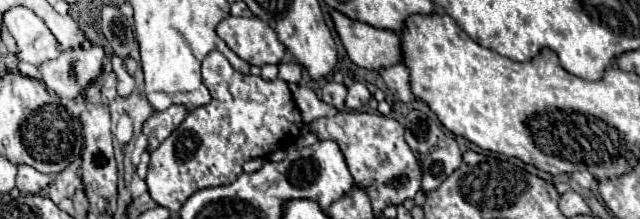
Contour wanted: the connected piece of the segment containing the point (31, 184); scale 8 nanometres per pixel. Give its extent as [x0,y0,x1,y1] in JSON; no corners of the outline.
[16,165,50,193]

